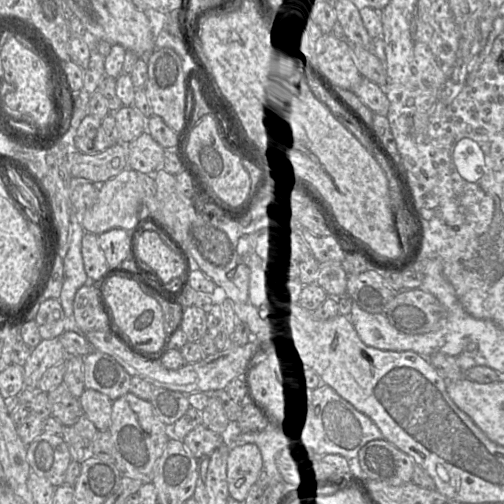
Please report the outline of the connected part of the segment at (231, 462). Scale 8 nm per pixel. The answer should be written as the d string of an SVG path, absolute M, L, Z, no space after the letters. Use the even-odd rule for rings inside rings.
M247 443L231 446L227 459L227 482L230 498L243 502L250 488L256 484L261 468L262 456L256 445Z

